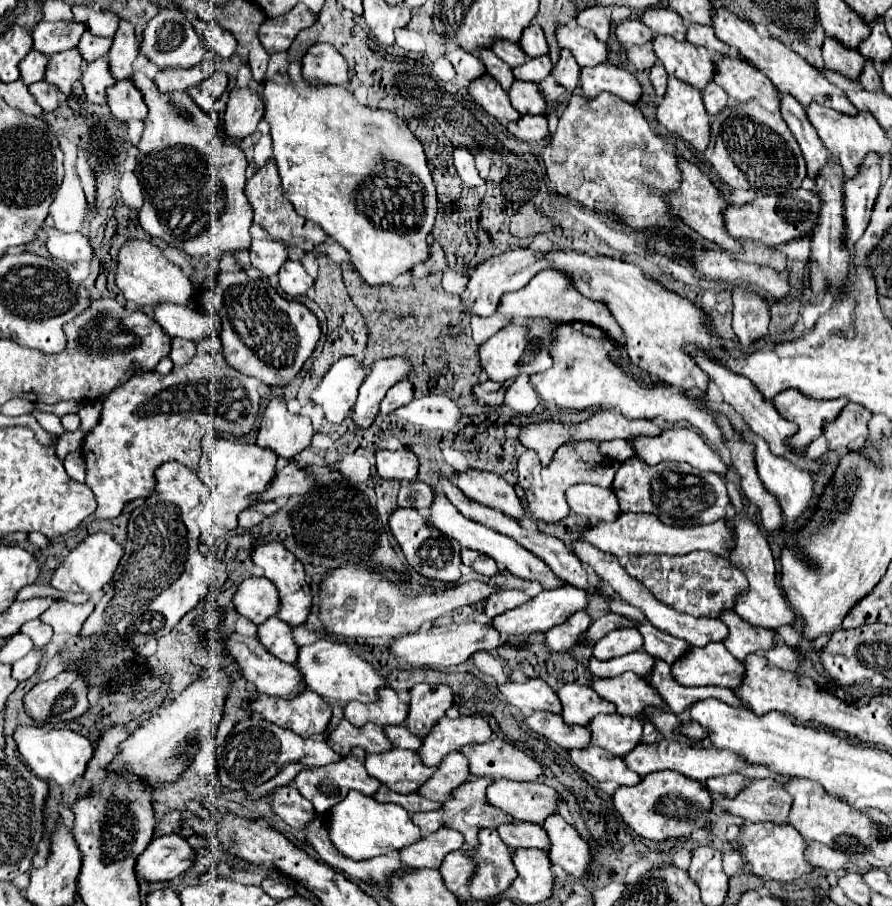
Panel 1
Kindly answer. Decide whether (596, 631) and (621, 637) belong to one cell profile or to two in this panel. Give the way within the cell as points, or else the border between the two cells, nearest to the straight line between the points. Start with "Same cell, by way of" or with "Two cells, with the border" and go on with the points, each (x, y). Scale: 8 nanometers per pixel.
Two cells, with the border (593, 647), (604, 636), (606, 636), (608, 632), (614, 631), (616, 628), (637, 627)

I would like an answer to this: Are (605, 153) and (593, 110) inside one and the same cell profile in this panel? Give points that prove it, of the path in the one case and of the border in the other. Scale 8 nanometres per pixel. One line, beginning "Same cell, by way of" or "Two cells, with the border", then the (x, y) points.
Same cell, by way of (604, 133)

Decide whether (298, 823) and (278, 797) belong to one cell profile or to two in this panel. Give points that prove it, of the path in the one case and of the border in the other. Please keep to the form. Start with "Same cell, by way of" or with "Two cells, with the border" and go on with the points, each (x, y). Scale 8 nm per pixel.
Same cell, by way of (289, 816), (276, 806)

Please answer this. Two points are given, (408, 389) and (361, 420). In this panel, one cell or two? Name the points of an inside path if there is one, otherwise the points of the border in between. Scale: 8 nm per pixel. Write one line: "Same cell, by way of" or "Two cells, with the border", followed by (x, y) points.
Two cells, with the border (379, 415), (380, 404), (386, 397), (388, 390), (400, 380), (407, 378)

